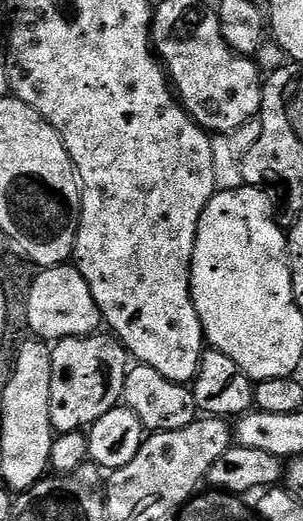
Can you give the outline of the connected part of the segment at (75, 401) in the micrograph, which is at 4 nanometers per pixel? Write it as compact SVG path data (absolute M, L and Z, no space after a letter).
M100 335L75 336L51 345L50 422L53 433L87 430L102 414L121 403L130 367L128 349L115 335Z

